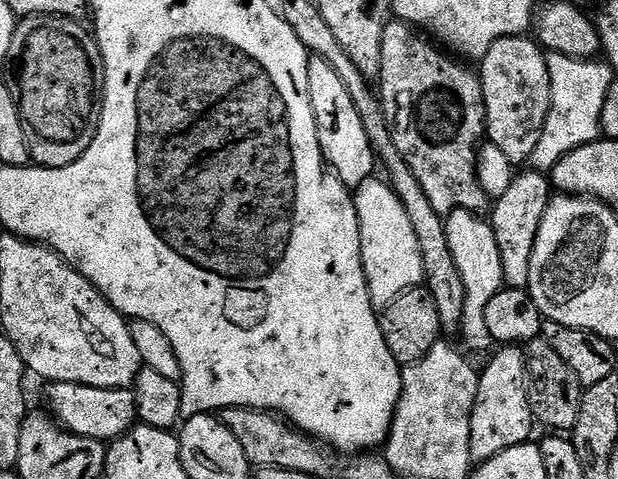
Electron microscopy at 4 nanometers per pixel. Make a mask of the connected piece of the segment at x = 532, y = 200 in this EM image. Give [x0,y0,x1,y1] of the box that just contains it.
[491,171,551,289]

